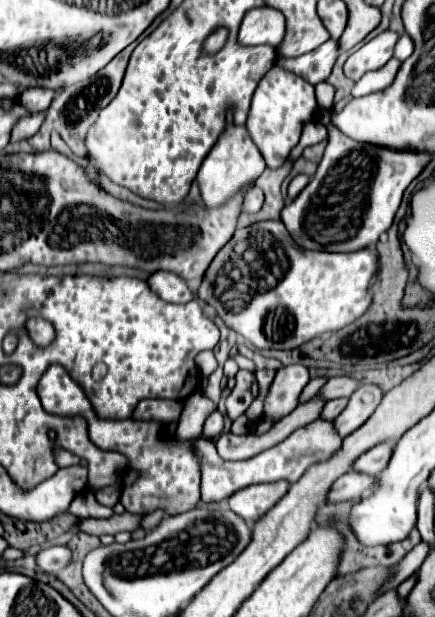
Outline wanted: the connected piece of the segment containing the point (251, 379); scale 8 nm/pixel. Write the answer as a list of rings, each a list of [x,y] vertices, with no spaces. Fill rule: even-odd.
[[[239,370],[235,378],[237,378],[237,384],[235,384],[235,388],[231,390],[231,394],[225,400],[227,418],[231,422],[237,416],[241,416],[249,408],[249,404],[257,398],[257,394],[259,394],[259,386],[257,386],[257,380],[255,380],[255,374],[253,372]]]

